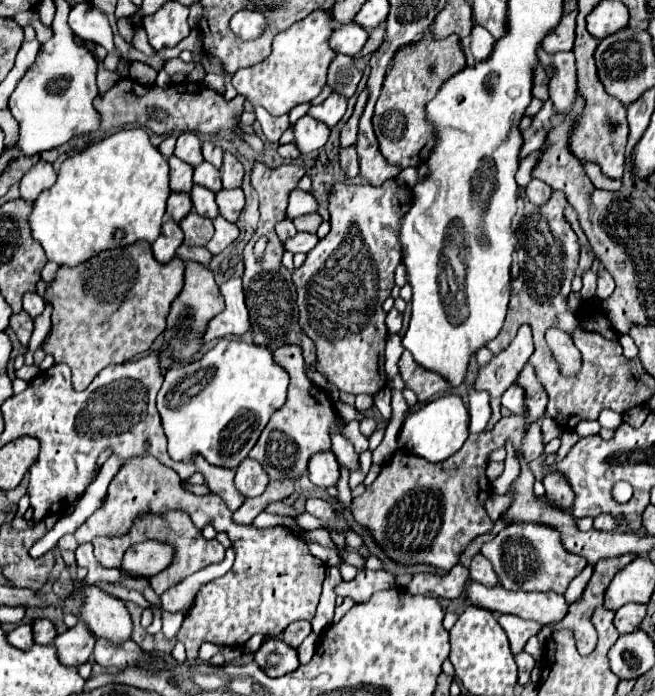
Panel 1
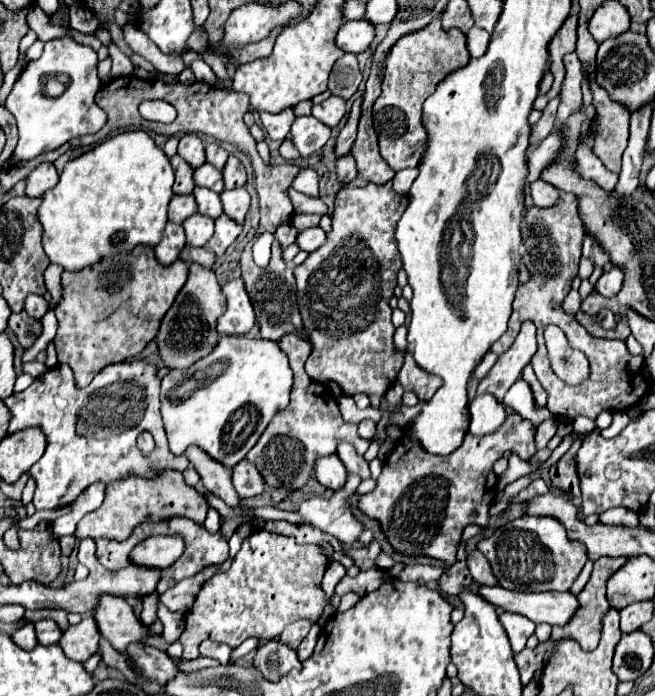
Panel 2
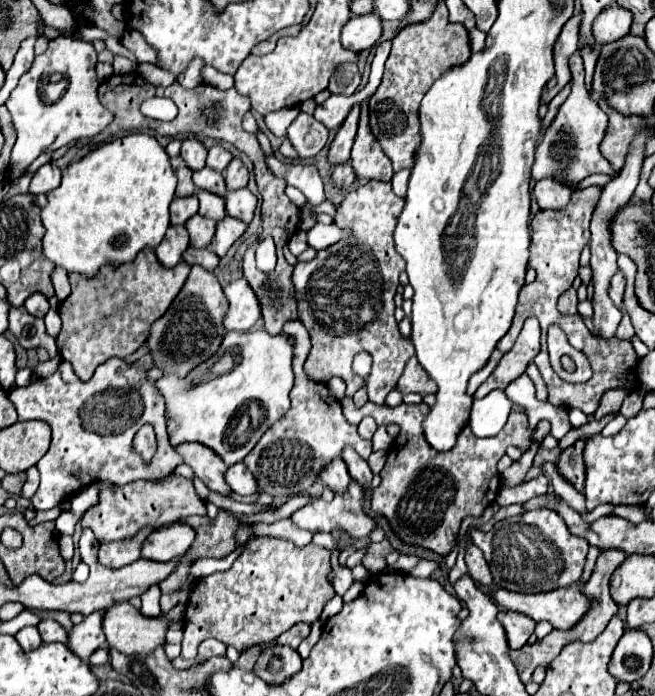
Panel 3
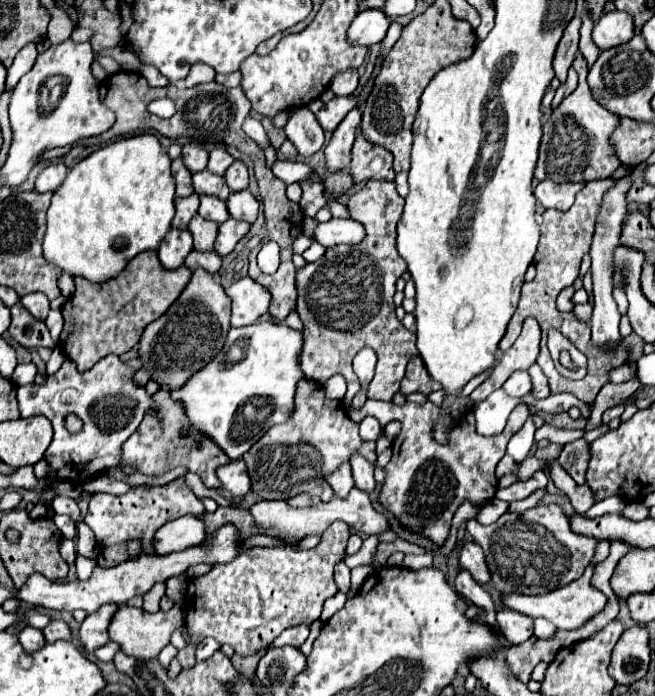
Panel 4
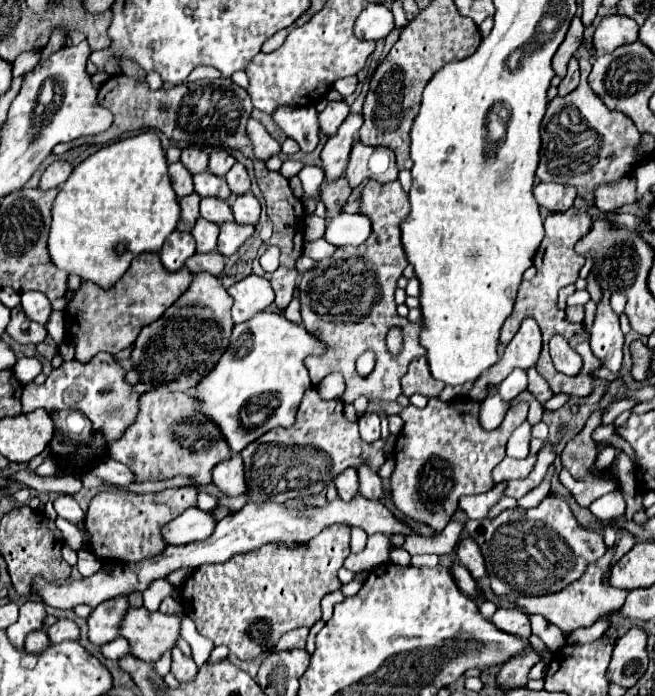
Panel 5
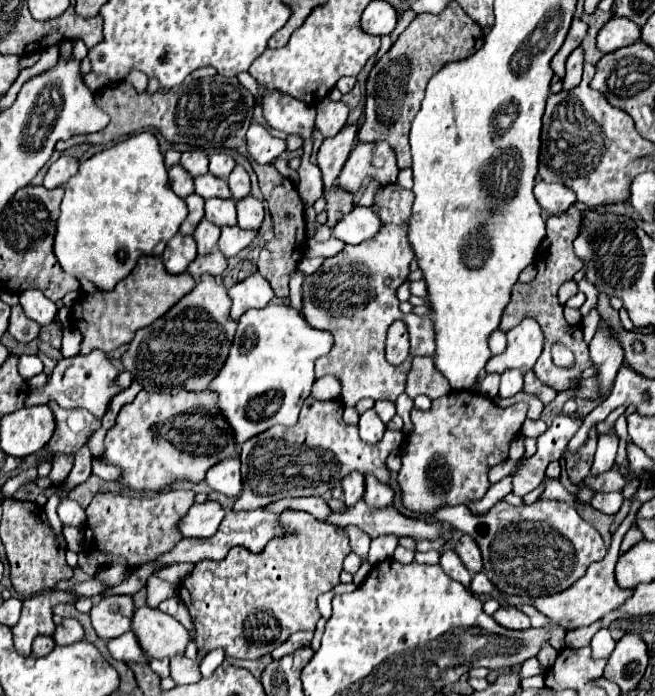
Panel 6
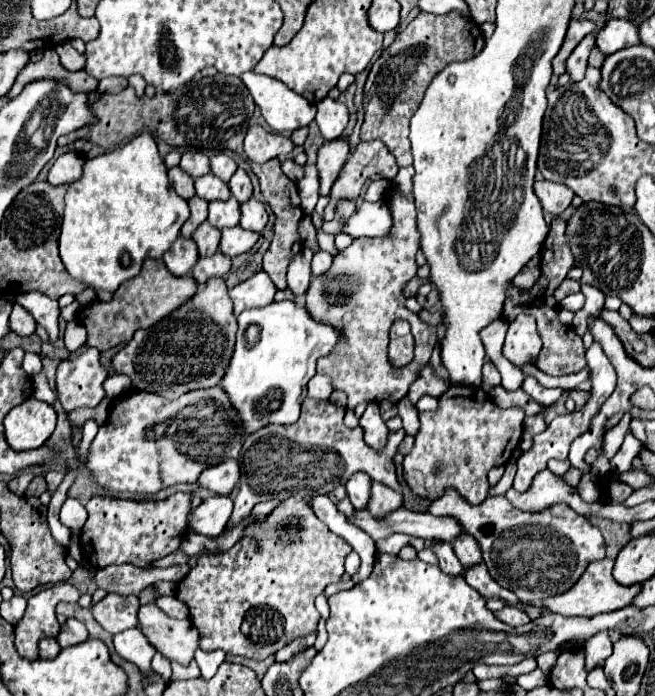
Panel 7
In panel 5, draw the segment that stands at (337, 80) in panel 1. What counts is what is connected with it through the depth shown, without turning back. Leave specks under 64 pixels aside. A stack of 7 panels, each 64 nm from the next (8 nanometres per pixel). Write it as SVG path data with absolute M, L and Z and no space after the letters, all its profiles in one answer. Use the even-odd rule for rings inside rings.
M348 76L348 78L340 78L340 80L336 80L334 82L334 88L346 98L346 96L350 96L352 92L354 92L354 88L356 88L356 76Z

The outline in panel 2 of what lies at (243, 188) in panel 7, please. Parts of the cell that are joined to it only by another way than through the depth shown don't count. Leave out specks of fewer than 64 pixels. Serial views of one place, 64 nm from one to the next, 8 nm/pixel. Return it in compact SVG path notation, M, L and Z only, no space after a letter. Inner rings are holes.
M234 154L228 156L228 162L226 162L222 174L224 174L226 188L240 188L240 186L246 184L246 170L244 170L242 162Z

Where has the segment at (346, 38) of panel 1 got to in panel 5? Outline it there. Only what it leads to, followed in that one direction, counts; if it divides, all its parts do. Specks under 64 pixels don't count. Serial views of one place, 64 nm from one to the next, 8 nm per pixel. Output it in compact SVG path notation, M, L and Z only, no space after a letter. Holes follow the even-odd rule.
M370 2L356 20L356 36L364 40L386 38L394 28L394 14L388 6Z

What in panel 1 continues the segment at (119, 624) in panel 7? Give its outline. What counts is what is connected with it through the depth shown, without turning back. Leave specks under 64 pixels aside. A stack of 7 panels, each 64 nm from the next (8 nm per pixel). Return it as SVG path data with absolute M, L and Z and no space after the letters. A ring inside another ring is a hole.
M78 622L74 628L66 630L64 634L58 634L54 640L62 664L68 666L80 666L88 662L88 658L94 652L94 644L96 638L84 622Z

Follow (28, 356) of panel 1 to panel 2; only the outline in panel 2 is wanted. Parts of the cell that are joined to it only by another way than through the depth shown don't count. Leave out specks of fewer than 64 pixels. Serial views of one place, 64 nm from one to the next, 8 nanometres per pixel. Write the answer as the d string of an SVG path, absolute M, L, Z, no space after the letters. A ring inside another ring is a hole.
M50 264L48 270L44 272L46 288L52 294L50 309L54 309L58 302L62 300L62 272L64 272L64 268L62 266L56 266L56 264Z

